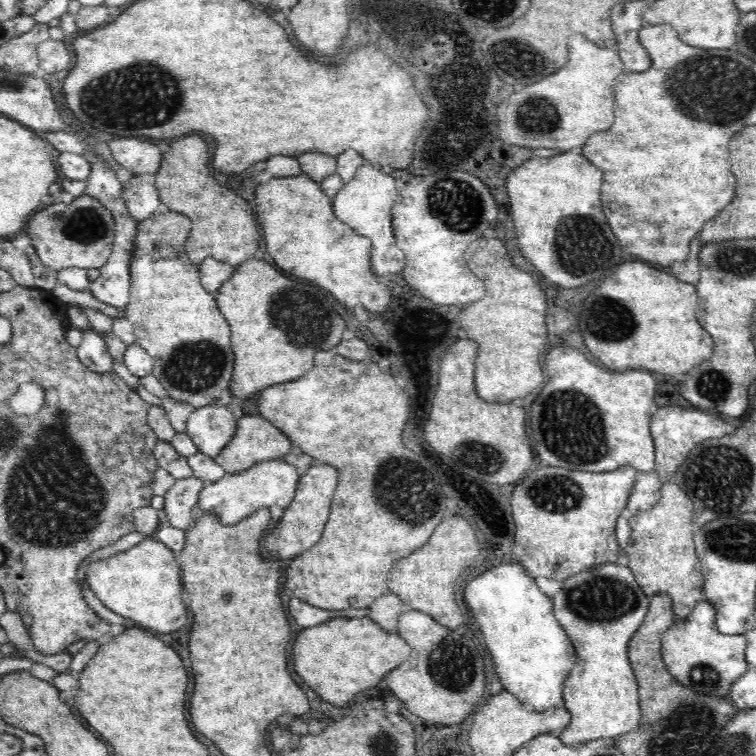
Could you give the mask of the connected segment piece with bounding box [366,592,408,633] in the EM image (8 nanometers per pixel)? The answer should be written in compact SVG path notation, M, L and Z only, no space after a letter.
M384 594L378 597L367 609L367 617L373 620L384 632L396 633L400 614L408 610L399 596Z

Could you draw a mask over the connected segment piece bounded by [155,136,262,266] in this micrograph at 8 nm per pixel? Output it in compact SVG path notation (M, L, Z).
M188 136L172 144L172 148L163 154L155 178L161 202L170 211L188 216L191 220L192 228L184 249L192 264L199 266L204 258L210 257L238 266L254 258L262 240L258 236L257 218L242 196L236 196L232 190L214 180L208 168L208 146L200 136Z

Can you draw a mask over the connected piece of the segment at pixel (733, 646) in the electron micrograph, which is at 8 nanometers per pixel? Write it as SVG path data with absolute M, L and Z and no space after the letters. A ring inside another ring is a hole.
M706 600L700 601L687 617L676 617L674 624L662 634L661 656L666 669L680 685L706 696L724 698L724 696L728 696L732 684L746 674L751 667L745 658L746 637L743 634L730 636L722 634L717 629L715 614L716 609L711 602Z

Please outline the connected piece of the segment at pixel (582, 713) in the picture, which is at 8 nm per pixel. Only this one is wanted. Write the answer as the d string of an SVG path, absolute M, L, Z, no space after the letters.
M605 563L572 575L563 581L562 589L551 598L554 616L562 630L568 634L576 648L577 662L564 682L563 699L570 713L570 723L561 730L559 739L566 746L578 746L599 738L615 738L632 732L640 723L639 688L636 675L630 665L628 645L632 635L638 630L646 616L650 597L639 587L628 566Z

